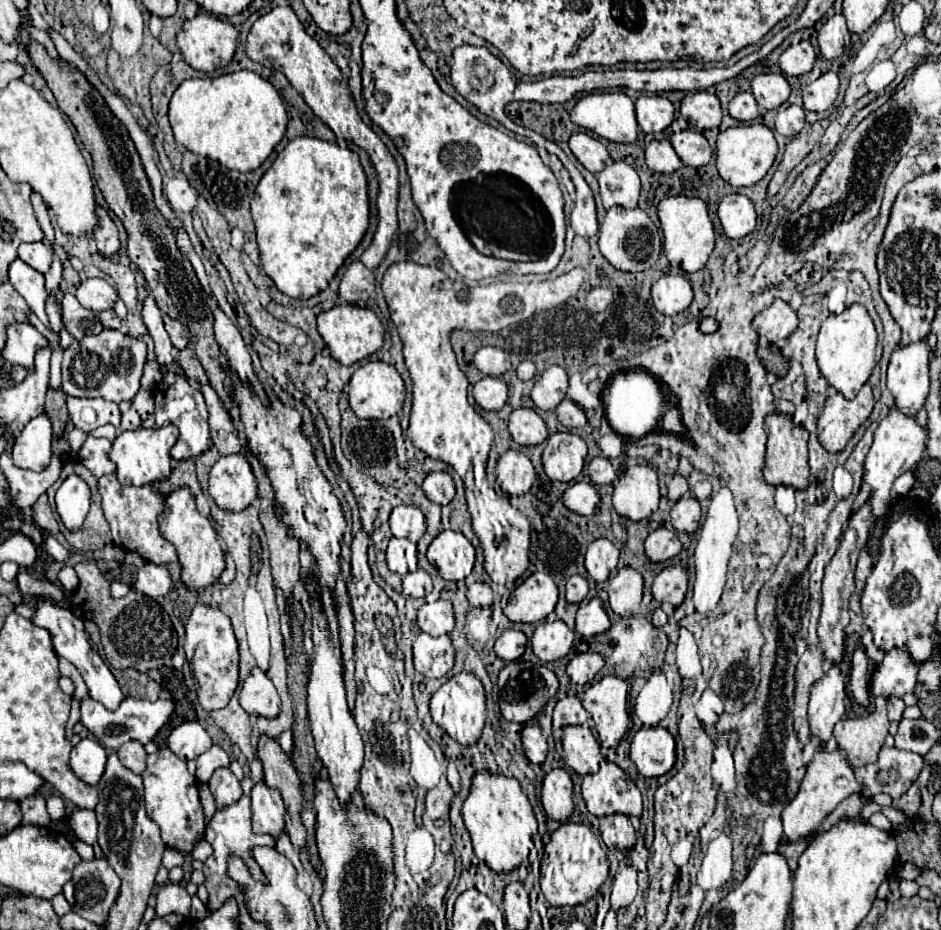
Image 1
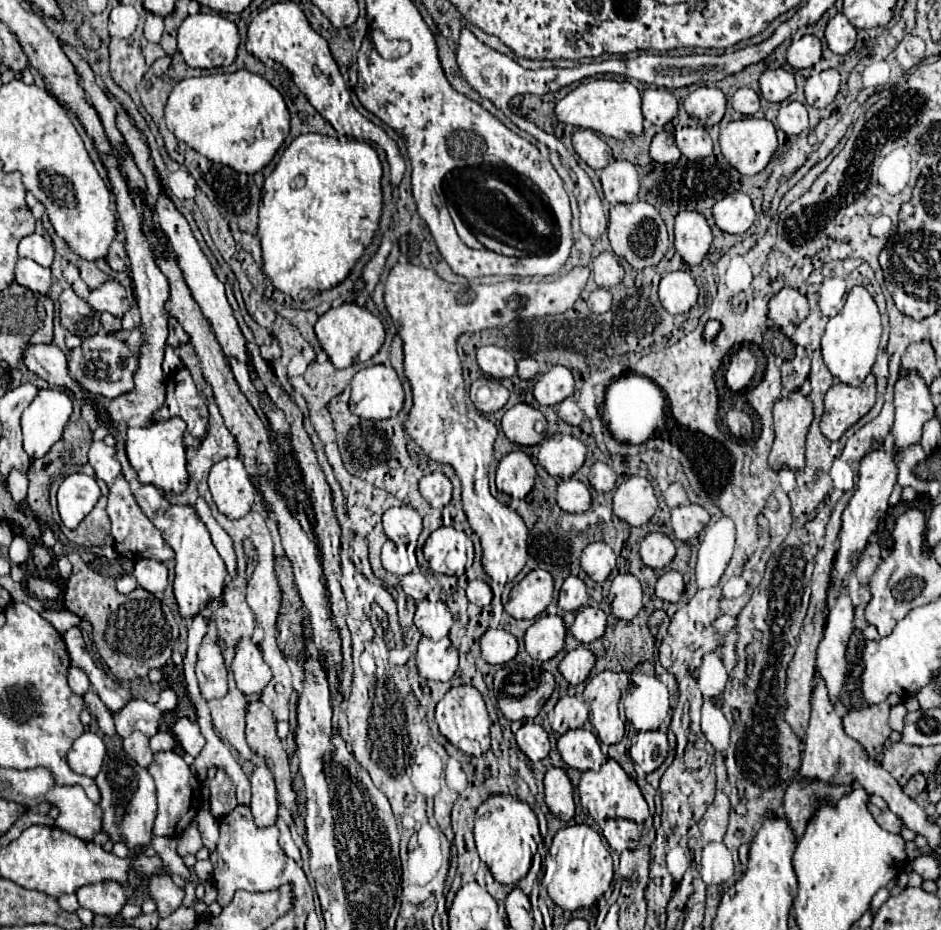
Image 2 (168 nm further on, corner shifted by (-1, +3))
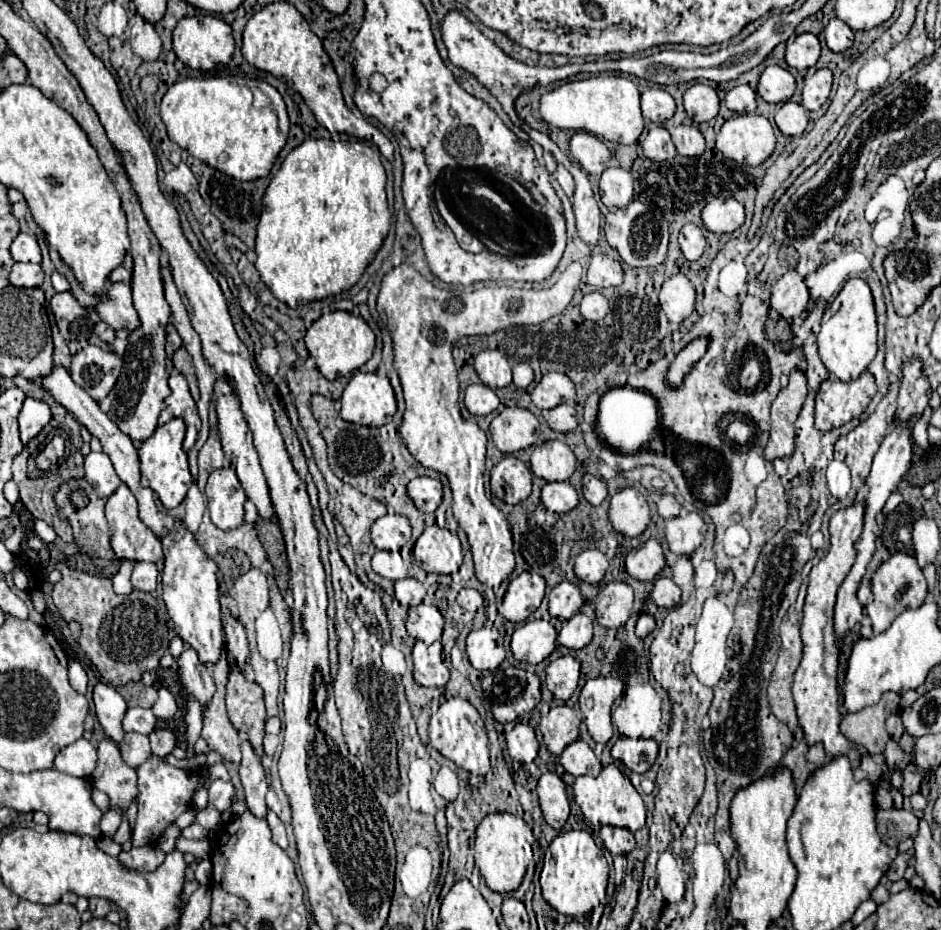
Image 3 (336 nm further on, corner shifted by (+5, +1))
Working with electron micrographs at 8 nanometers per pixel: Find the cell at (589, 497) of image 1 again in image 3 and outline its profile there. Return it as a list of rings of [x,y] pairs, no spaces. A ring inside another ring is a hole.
[[[568,480],[564,482],[550,482],[542,488],[542,504],[550,512],[570,512],[580,502],[578,492],[572,488]]]

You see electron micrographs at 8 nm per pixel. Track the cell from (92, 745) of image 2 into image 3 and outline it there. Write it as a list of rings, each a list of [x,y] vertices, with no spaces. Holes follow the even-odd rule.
[[[80,738],[58,752],[54,768],[70,776],[88,778],[96,768],[96,748],[88,740]]]

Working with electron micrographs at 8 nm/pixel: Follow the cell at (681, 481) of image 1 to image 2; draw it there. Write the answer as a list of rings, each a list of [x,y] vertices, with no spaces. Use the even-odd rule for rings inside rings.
[[[678,482],[670,484],[668,490],[664,492],[664,502],[666,502],[670,508],[678,508],[678,506],[686,504],[686,502],[688,502],[688,496],[686,496],[682,484],[678,484]]]

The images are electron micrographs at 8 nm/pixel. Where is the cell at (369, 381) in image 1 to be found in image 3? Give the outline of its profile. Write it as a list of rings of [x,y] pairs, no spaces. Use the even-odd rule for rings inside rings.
[[[356,372],[340,398],[340,416],[346,422],[364,426],[384,426],[396,412],[396,398],[386,376],[374,372]]]

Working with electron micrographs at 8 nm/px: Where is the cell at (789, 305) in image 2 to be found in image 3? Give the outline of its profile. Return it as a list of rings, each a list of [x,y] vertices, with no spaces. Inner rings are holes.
[[[790,270],[774,284],[770,308],[776,310],[778,316],[782,316],[784,320],[792,320],[806,310],[808,298],[810,294],[804,280],[798,276],[798,272]]]

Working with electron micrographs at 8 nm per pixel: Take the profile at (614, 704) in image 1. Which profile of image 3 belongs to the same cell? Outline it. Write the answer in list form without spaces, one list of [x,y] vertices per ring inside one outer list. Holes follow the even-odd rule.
[[[592,678],[580,690],[578,708],[594,742],[606,744],[612,738],[610,708],[622,690],[624,684],[618,678]]]

